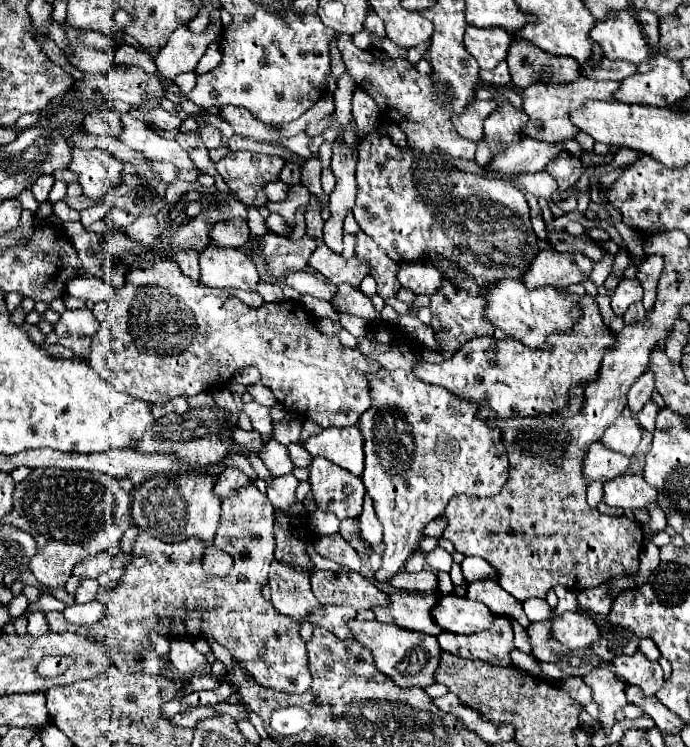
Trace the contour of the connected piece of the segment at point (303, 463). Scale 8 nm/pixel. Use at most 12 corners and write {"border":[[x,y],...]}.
{"border":[[296,442],[288,444],[294,466],[308,468],[312,456]]}

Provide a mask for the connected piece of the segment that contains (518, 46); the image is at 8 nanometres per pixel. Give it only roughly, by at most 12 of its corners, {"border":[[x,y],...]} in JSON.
{"border":[[512,40],[506,62],[522,90],[574,82],[582,64]]}

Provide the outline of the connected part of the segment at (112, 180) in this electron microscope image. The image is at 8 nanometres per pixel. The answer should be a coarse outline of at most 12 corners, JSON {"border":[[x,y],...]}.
{"border":[[74,148],[70,170],[86,198],[120,186],[122,162],[104,150]]}

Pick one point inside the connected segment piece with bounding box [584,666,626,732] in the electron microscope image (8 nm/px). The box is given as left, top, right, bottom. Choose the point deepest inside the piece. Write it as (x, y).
(608, 689)

